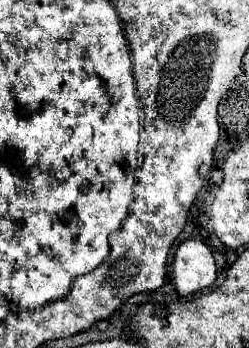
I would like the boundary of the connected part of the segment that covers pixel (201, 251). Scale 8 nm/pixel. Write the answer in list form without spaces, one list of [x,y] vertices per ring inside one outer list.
[[[185,240],[179,244],[173,260],[173,282],[181,297],[209,288],[215,282],[215,260],[209,246],[201,240]]]

